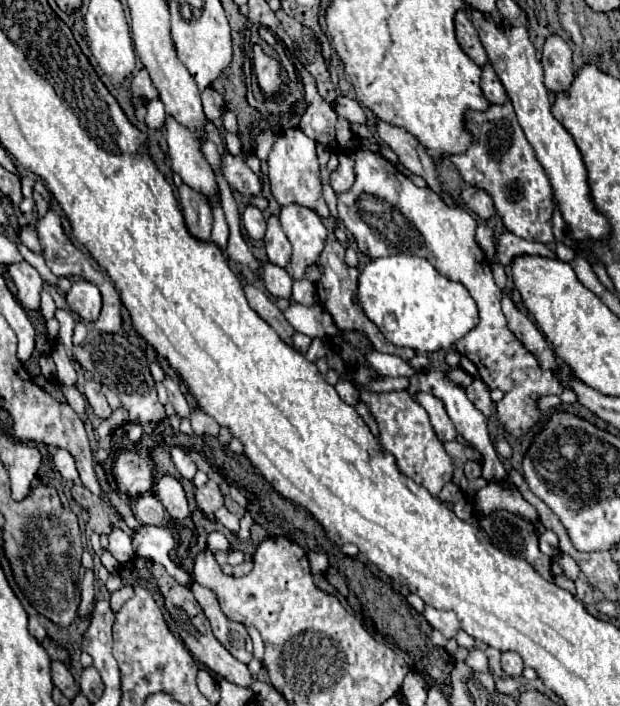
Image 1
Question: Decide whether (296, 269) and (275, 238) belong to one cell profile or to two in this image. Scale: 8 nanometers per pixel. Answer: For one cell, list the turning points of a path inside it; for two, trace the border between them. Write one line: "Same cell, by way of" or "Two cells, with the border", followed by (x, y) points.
Two cells, with the border (279, 215), (279, 221), (281, 222), (283, 231), (286, 233), (286, 236), (288, 237), (288, 240), (291, 242), (293, 248), (290, 263), (284, 268)

